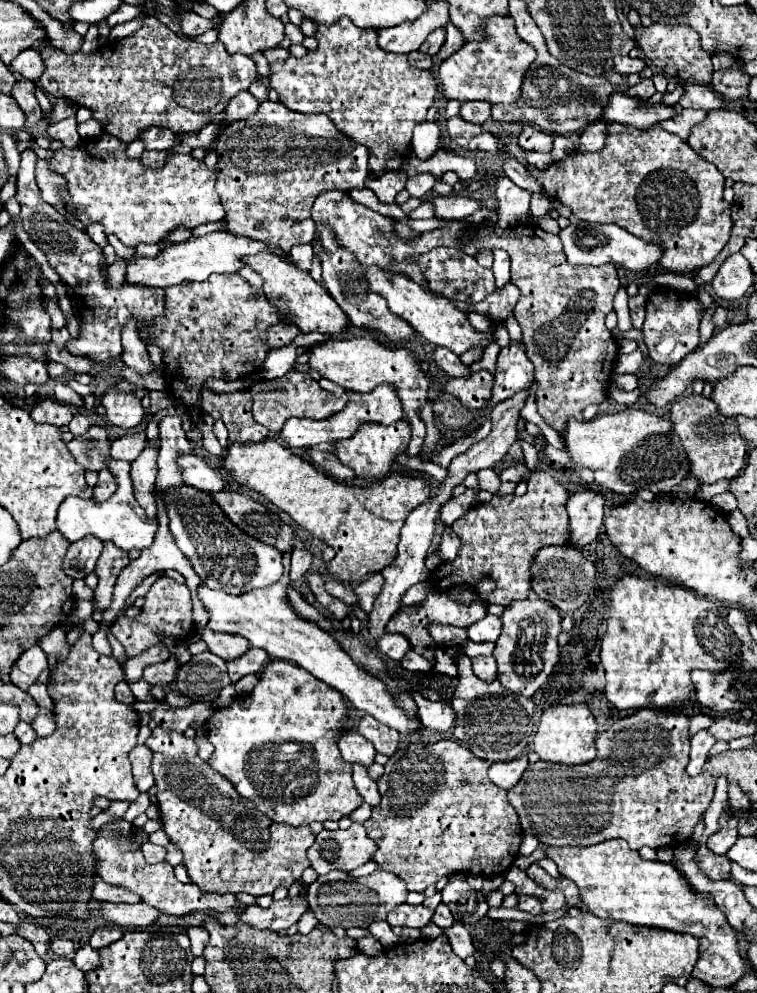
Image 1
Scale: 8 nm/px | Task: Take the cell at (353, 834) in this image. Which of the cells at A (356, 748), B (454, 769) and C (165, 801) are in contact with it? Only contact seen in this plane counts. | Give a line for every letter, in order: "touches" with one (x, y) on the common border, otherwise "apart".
A: apart
B: touches (371, 839)
C: touches (308, 849)

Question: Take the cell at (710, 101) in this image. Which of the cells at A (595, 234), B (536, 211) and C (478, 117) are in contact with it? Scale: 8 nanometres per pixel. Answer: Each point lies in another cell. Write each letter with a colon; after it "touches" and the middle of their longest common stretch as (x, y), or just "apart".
A: apart
B: apart
C: apart

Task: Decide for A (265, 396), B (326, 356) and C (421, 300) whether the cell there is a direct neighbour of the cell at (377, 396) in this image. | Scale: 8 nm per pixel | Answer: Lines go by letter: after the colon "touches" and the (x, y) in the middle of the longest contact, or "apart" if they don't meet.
A: touches (313, 418)
B: touches (383, 384)
C: apart

